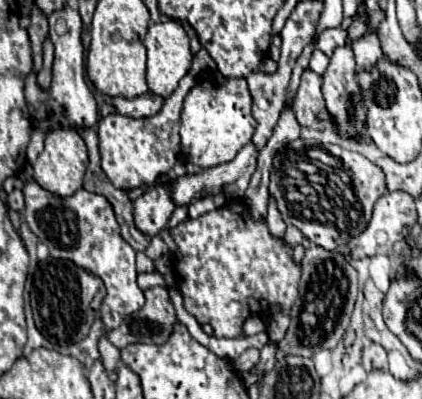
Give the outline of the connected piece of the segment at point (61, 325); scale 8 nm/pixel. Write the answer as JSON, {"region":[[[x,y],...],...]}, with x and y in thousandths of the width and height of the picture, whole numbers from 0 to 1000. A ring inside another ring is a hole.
{"region":[[[114,647],[104,657],[90,657],[90,677],[81,682],[81,727],[71,732],[85,822],[123,862],[161,867],[190,857],[209,842],[246,742],[246,707],[227,687],[171,662],[166,652]]]}

